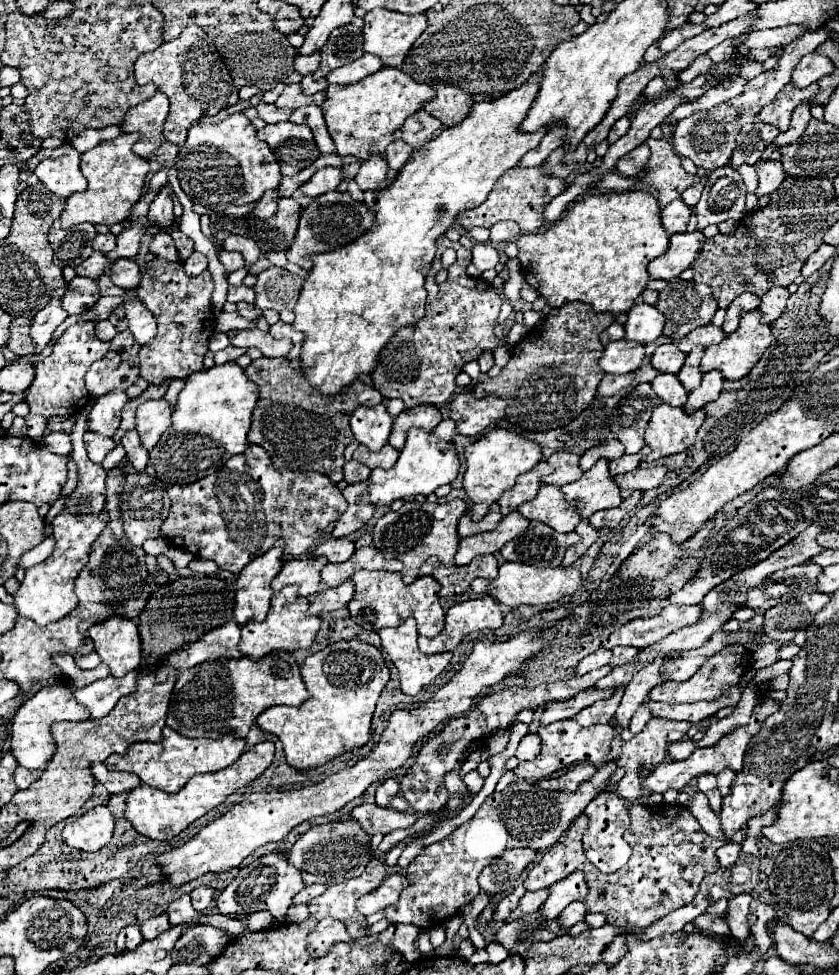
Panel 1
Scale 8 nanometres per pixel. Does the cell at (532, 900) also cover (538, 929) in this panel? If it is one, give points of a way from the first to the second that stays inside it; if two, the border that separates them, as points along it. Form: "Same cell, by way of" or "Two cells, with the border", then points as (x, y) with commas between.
Two cells, with the border (502, 924), (507, 924), (512, 920), (523, 918), (526, 914), (533, 914), (534, 912), (538, 911)

